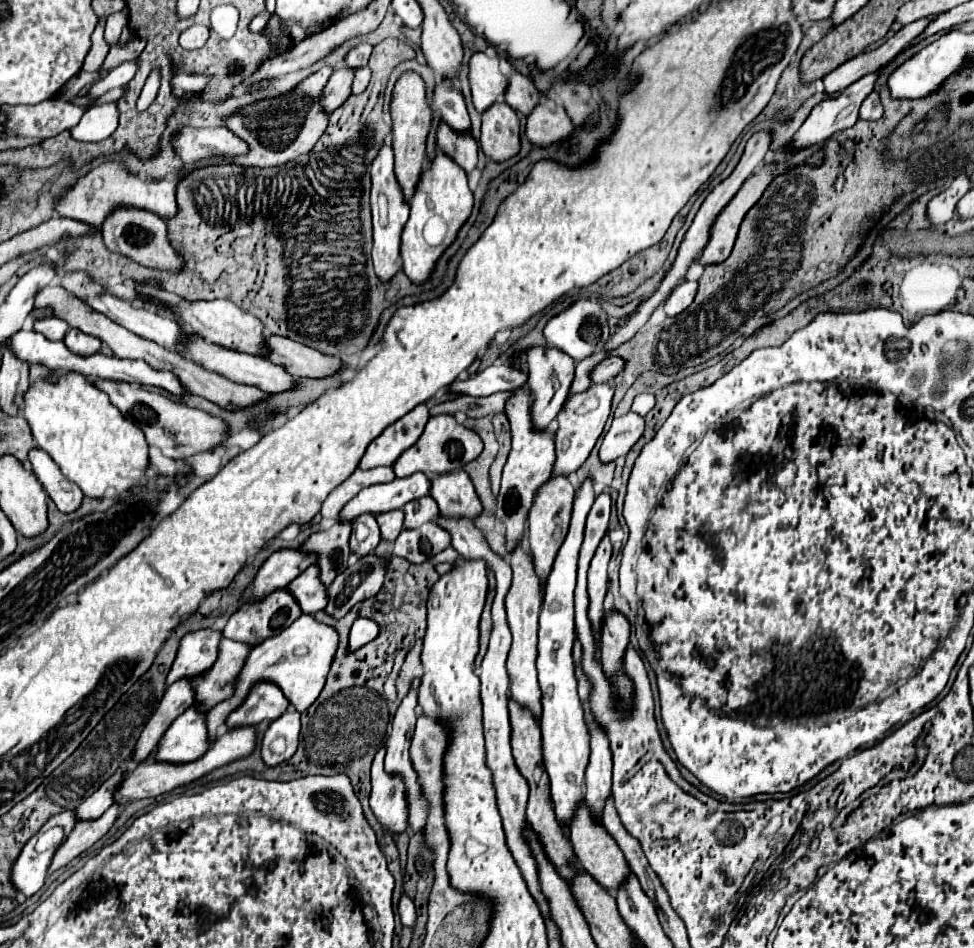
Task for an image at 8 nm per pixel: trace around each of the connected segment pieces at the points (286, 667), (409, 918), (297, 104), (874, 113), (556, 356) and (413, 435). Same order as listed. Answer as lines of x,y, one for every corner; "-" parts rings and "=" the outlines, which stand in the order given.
301,615
291,627
287,627
285,631
275,635
275,639
267,639
267,643
261,643
259,647
255,647
255,651
249,653
241,673
235,679
233,695
229,699
217,703
207,713
205,725
207,725
209,743
213,743
217,739
219,727
225,723
229,713
233,713
235,707
239,707
247,699
247,695
255,683
269,681
269,683
277,685
299,713
303,713
307,707
311,707
311,703
315,703
315,699
319,697
319,693
323,689
327,671
331,667
331,659
337,651
337,643
339,643
339,635
333,627
317,623
311,615
=
403,895
401,901
399,901
399,917
401,917
401,923
405,927
411,927
413,929
415,921
417,921
417,911
415,911
413,901
407,895
=
321,67
289,93
255,101
247,107
241,107
241,111
229,115
225,119
225,127
249,145
249,151
241,157
235,157
235,161
251,167
277,167
303,153
309,153
329,125
329,115
317,101
321,101
323,89
331,73
331,67
=
873,91
863,103
861,103
861,111
859,117
861,119
879,119
883,115
883,105
879,101
879,95
=
533,345
527,349
527,365
529,365
527,385
531,387
531,395
533,395
533,409
531,409
533,421
537,429
545,429
557,417
563,403
567,401
569,387
575,377
575,361
563,351
555,349
553,345
545,345
545,347
=
419,405
413,411
409,411
403,419
395,421
375,441
371,441
359,467
363,469
385,467
385,465
391,467
395,459
403,453
403,449
409,449
421,437
427,419
429,419
427,405

